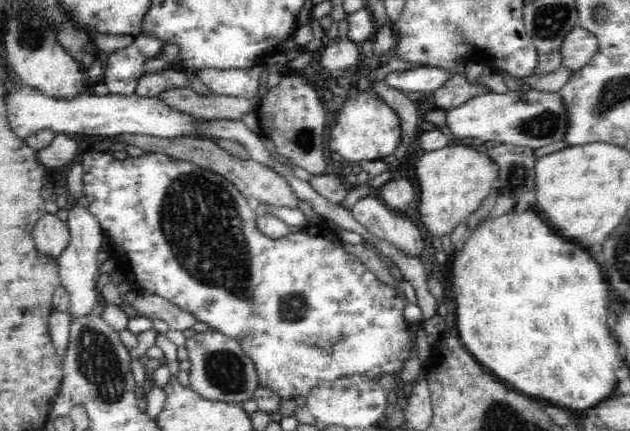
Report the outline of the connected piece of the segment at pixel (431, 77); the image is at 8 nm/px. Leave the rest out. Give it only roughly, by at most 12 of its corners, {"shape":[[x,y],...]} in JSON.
{"shape":[[420,66],[389,72],[382,83],[402,93],[442,87],[448,69]]}

